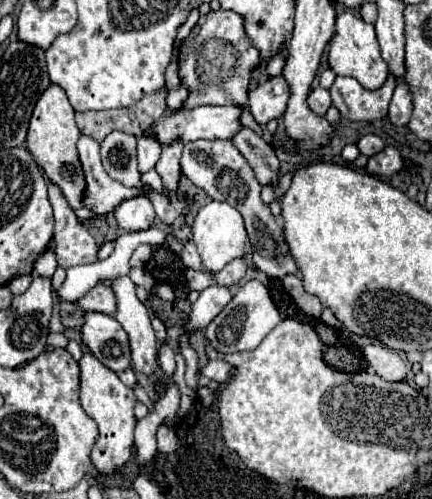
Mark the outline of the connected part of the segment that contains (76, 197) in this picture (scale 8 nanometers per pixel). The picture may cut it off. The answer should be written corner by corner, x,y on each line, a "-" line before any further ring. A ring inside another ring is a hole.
50,85
34,107
30,127
28,127
28,137
26,137
26,149
34,155
38,167
44,171
44,175
50,179
50,183
60,187
62,197
68,201
70,209
76,213
78,221
86,223
86,221
94,219
96,215
94,215
94,211
86,209
86,205
82,203
84,191
86,191
86,179
84,179
82,163
80,163
78,151
76,151
78,137
80,137
80,131
74,121
74,109
68,103
64,89

